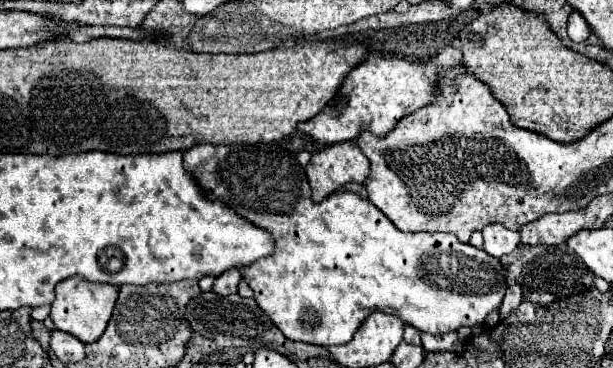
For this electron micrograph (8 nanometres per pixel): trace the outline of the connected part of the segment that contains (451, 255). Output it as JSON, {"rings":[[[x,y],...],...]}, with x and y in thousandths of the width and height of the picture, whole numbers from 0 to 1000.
{"rings":[[[321,394],[302,410],[302,454],[344,541],[364,541],[393,590],[449,644],[445,693],[419,704],[393,742],[413,785],[419,829],[475,927],[520,943],[563,938],[595,861],[612,845],[644,856],[690,905],[726,910],[752,889],[785,883],[794,856],[817,834],[827,791],[827,731],[811,698],[768,660],[752,660],[739,633],[657,633],[608,552],[576,524],[550,519],[524,552],[511,552],[481,416],[458,394]]]}

